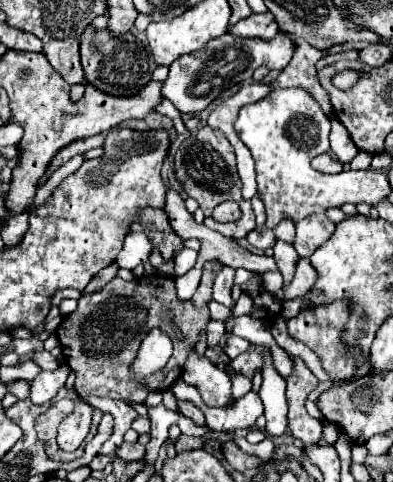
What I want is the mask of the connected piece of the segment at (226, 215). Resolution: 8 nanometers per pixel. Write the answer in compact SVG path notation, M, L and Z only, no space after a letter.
M231 200L221 202L219 206L215 206L215 210L213 210L211 216L217 222L233 222L235 218L239 218L239 204L231 202Z

